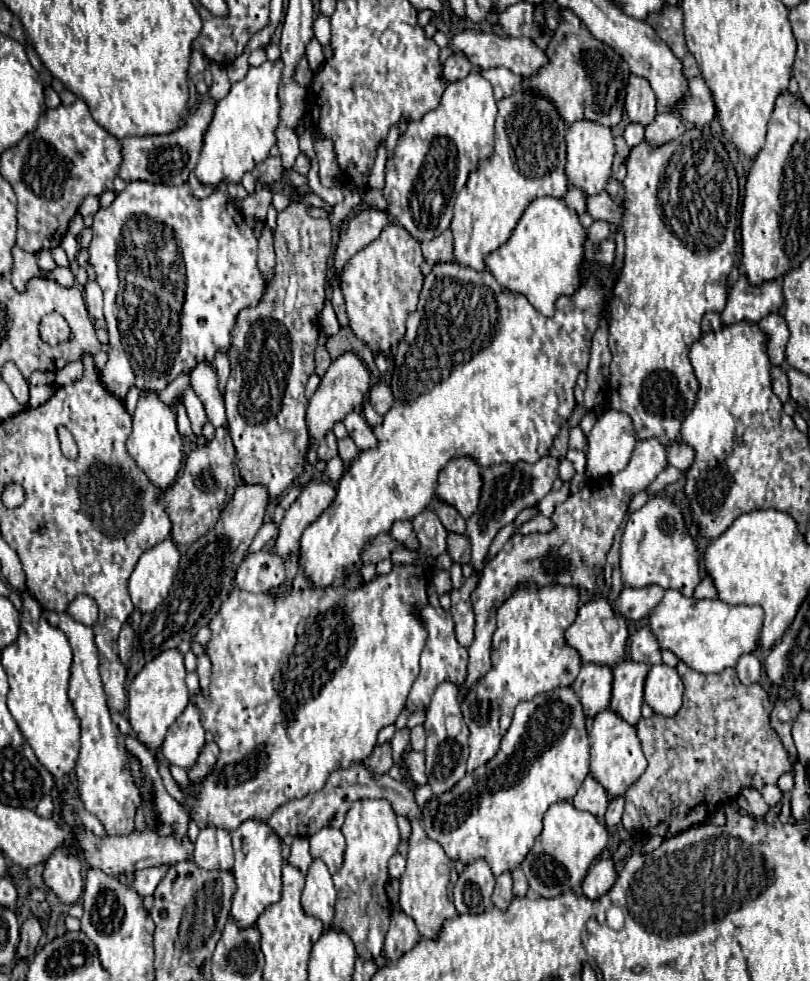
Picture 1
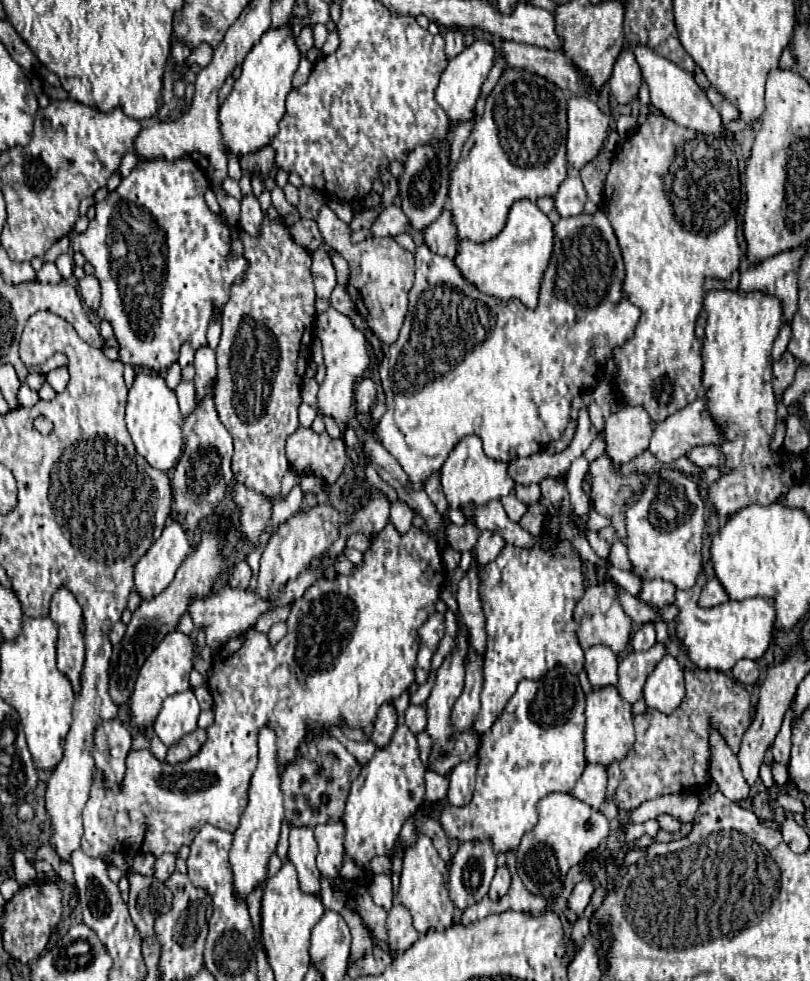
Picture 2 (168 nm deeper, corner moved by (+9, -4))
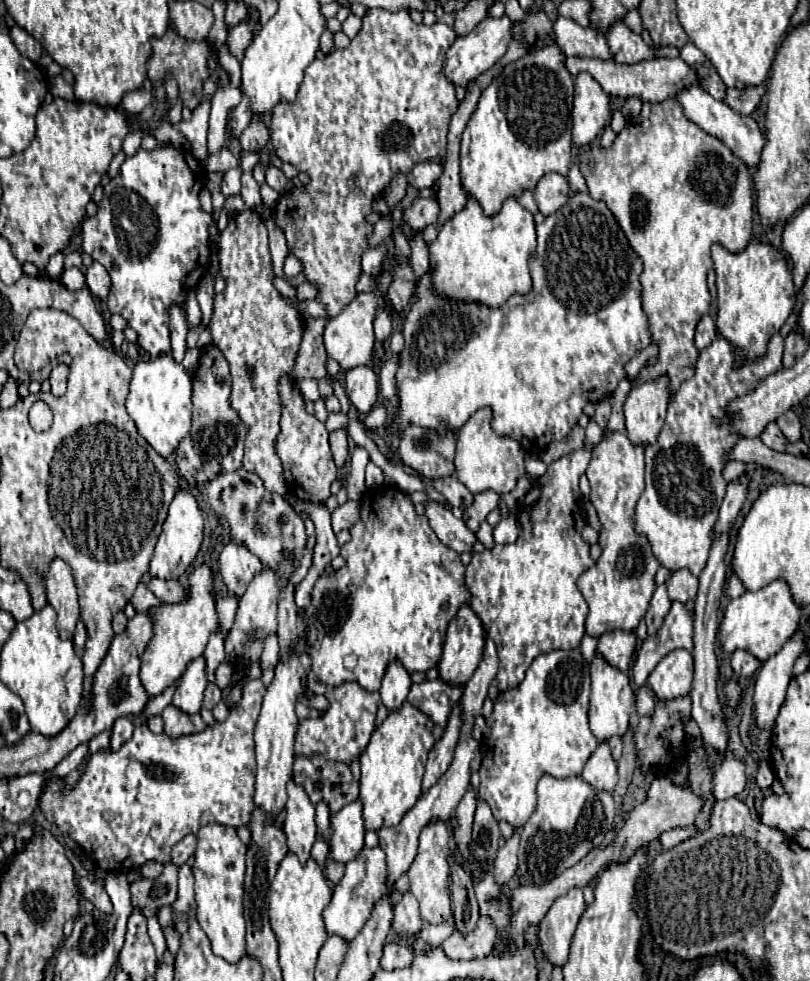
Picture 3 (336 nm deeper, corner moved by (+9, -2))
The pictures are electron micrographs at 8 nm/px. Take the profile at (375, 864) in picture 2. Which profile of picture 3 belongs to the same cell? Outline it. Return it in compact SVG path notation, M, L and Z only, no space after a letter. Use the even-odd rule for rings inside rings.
M363 848L351 864L345 868L343 880L335 886L333 898L329 906L323 910L323 922L329 936L341 936L345 942L351 942L357 932L363 928L367 918L371 916L371 908L375 900L379 900L385 892L385 878L387 878L387 866L385 866L385 852L375 848Z

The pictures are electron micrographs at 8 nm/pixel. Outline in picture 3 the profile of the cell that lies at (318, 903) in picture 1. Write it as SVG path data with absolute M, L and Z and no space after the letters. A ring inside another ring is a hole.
M293 780L287 784L287 806L285 806L285 836L287 848L293 852L301 864L311 858L311 848L317 840L315 826L315 806L309 802L307 792L299 788Z

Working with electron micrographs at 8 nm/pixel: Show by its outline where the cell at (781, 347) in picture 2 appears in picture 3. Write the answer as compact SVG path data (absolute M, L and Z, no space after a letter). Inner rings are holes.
M781 334L771 336L767 354L755 362L735 358L731 344L721 336L713 340L701 350L695 376L687 384L681 384L675 400L671 400L657 442L645 448L645 490L635 506L635 534L647 538L653 556L667 570L677 572L687 568L693 576L699 576L705 568L711 548L711 528L727 488L721 476L723 456L739 440L739 436L721 424L723 406L731 398L747 394L765 376L779 372L783 368L781 356ZM733 362L739 362L739 368L733 368Z

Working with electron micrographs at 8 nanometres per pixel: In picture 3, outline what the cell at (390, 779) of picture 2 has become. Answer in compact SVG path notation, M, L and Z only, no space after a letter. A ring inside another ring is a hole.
M407 702L397 712L389 712L385 722L373 732L365 752L361 754L359 802L363 804L365 830L397 826L403 814L415 806L421 796L421 780L427 764L427 754L435 744L431 734L433 722Z

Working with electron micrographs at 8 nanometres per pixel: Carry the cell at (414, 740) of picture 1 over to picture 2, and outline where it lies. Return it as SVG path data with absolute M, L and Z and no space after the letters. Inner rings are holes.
M409 704L405 710L405 724L413 730L413 734L419 734L427 726L427 710L423 704Z

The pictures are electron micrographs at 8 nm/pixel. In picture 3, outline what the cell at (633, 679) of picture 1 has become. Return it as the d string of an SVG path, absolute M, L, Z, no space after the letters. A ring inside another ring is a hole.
M673 602L669 614L665 616L665 622L661 630L655 636L649 636L641 650L637 652L637 658L633 662L633 686L641 688L647 682L647 676L651 670L661 662L661 658L677 648L691 650L693 648L693 618L685 610L685 604Z

